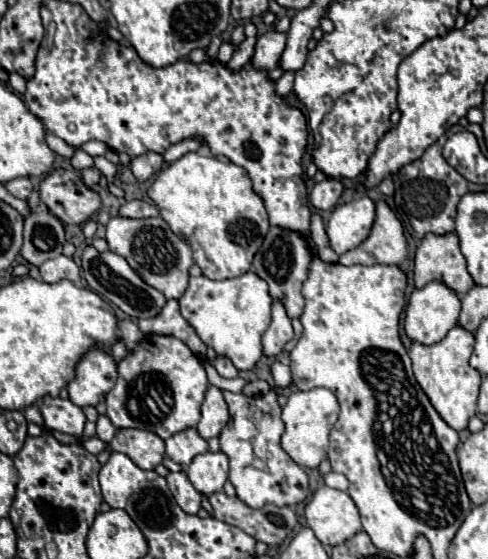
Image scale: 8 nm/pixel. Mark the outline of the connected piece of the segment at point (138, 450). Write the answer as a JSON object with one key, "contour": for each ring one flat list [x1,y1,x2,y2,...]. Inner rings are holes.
{"contour":[[119,429,109,447,111,451,129,455,141,469,155,469,165,455,165,441,159,435,143,429]]}

